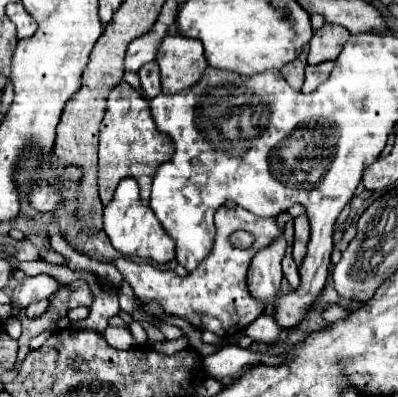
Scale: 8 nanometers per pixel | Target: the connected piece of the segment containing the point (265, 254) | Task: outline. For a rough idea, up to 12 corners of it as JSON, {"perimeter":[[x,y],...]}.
{"perimeter":[[284,223],[280,235],[260,249],[248,269],[252,297],[272,303],[280,293]]}

